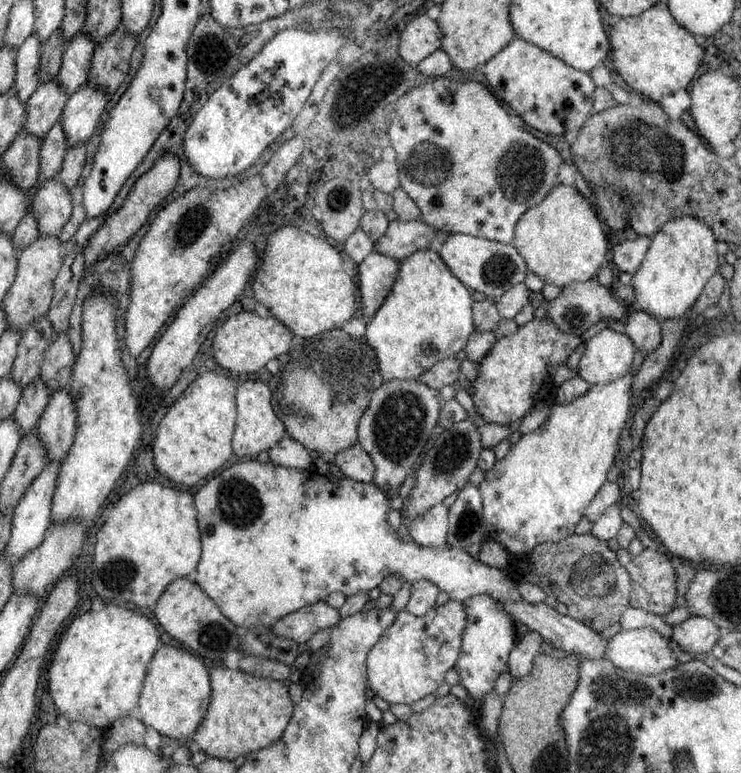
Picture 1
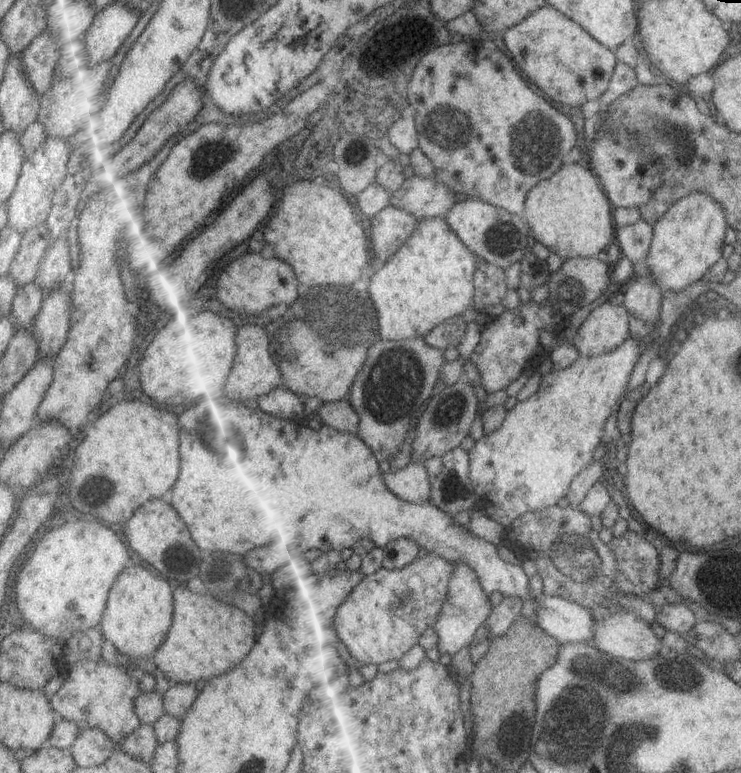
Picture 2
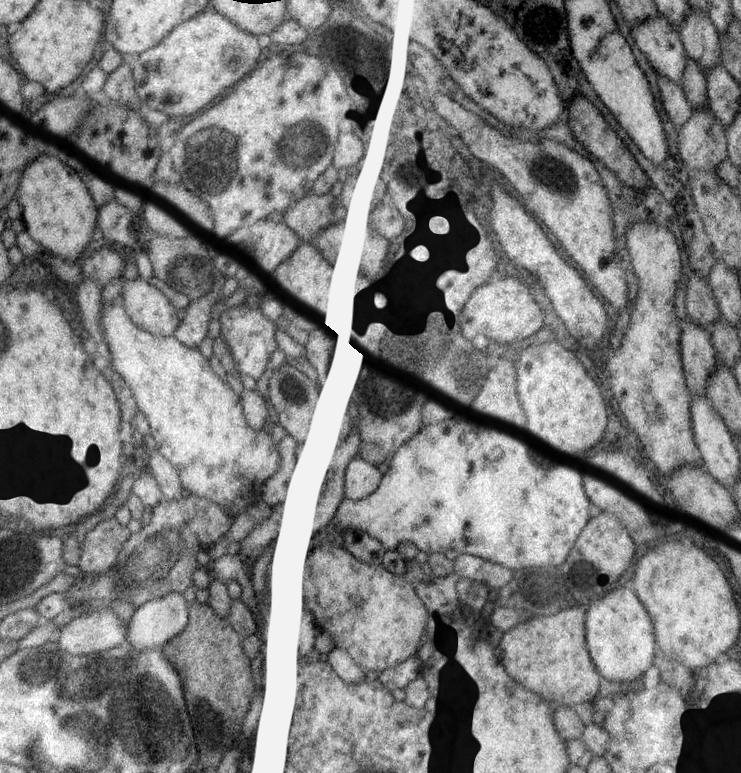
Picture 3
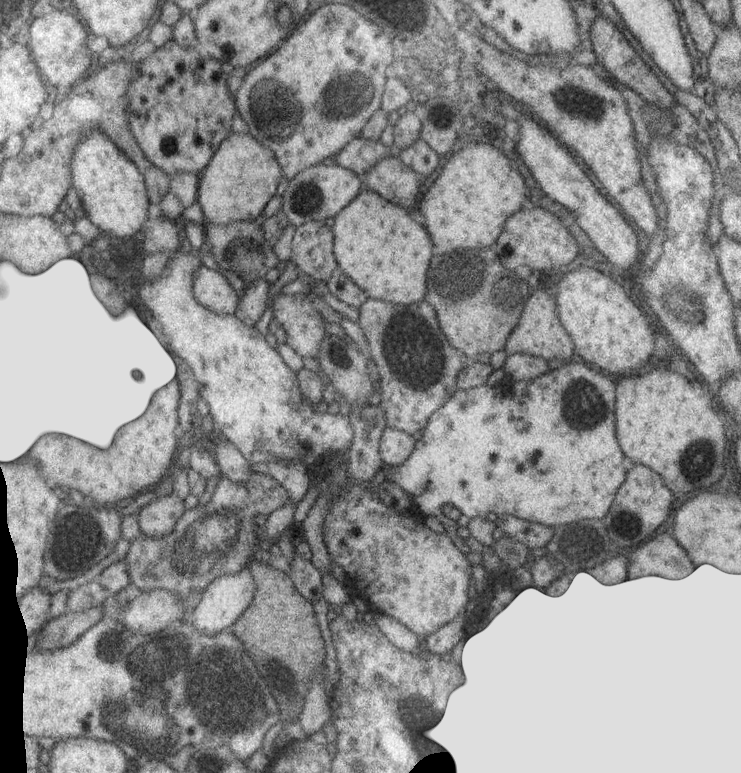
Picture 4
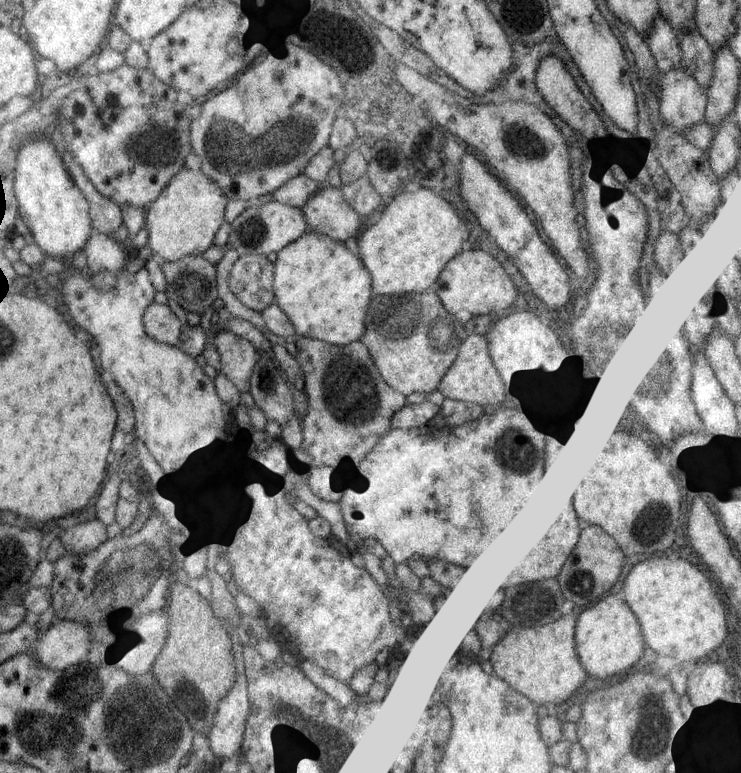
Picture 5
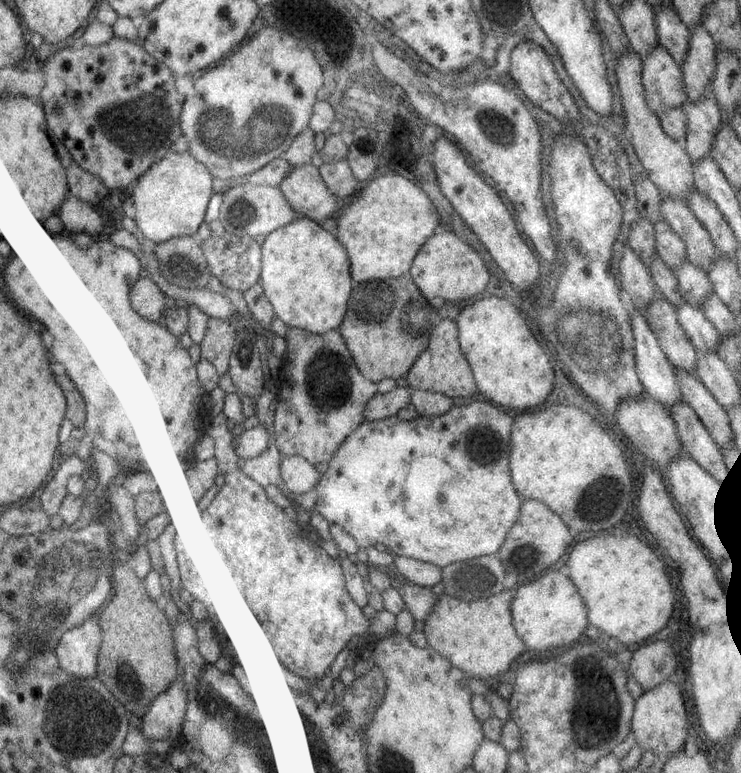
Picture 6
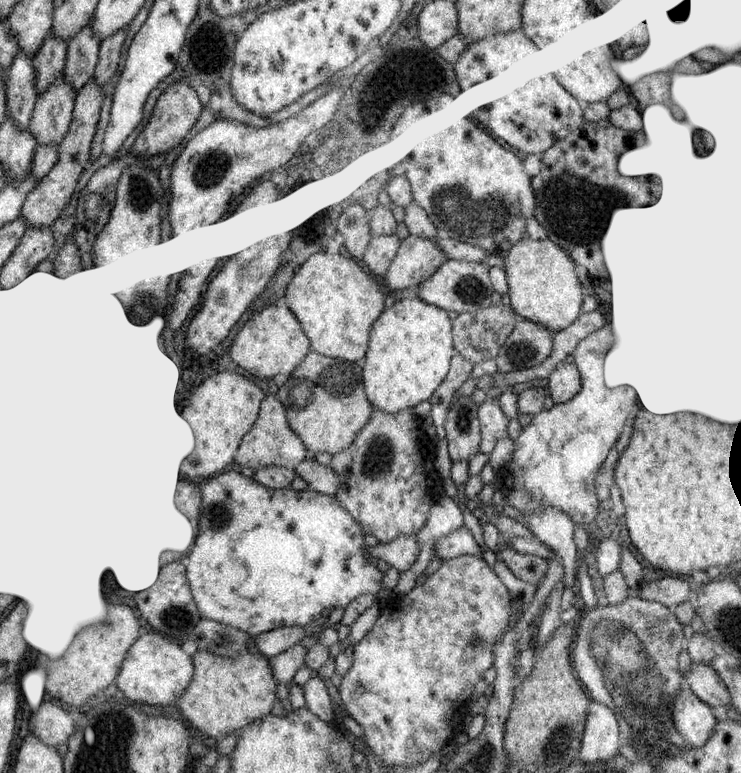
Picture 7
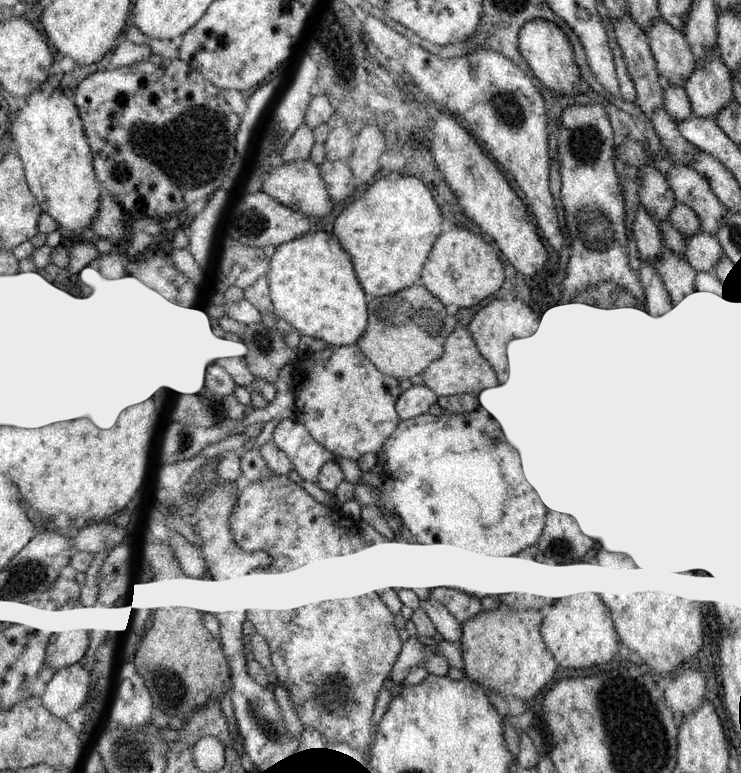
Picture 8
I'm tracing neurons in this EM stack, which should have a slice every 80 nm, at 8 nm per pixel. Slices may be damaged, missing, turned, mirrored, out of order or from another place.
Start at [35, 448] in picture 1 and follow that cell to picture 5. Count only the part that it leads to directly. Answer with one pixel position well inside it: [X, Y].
[721, 352]

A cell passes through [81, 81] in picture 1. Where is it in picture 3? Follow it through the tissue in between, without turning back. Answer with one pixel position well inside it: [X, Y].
[673, 6]

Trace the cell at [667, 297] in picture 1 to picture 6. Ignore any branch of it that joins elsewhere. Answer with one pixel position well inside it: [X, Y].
[28, 168]

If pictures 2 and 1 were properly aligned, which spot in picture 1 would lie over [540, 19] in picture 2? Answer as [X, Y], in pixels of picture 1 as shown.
[516, 49]

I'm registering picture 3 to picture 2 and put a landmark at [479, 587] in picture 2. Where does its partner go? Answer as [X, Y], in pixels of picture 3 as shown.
[256, 583]

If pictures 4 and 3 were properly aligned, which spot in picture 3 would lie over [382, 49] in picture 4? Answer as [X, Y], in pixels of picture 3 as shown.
[337, 101]

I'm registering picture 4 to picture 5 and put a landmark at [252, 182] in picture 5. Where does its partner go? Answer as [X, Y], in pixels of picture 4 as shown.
[306, 147]

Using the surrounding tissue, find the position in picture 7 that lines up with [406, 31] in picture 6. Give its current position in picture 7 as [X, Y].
[300, 83]

